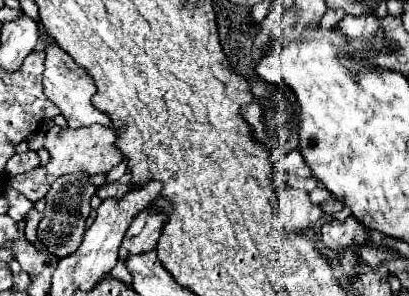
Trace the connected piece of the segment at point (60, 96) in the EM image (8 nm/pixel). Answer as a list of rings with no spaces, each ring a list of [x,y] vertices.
[[[50,42],[44,52],[46,52],[44,94],[60,108],[60,112],[68,120],[68,126],[70,128],[80,128],[80,126],[90,126],[90,124],[108,126],[110,124],[110,116],[100,112],[92,104],[92,96],[94,96],[94,80],[92,80],[92,76],[88,76],[88,72],[82,70],[80,66],[74,66],[70,56],[62,48],[58,48],[58,44]]]

